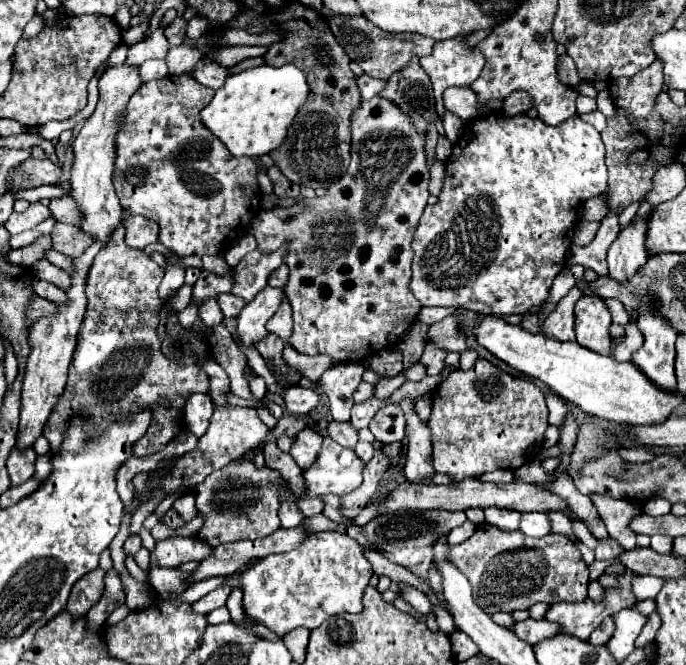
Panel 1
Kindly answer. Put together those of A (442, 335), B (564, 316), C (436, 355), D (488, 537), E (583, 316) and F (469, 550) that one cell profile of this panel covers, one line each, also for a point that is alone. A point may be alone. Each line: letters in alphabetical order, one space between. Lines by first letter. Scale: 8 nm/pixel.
A
B
C
D F
E

